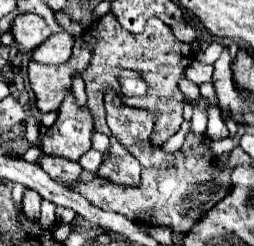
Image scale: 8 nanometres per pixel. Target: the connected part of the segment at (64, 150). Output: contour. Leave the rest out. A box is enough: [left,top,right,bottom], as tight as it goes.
[41,92,91,162]

